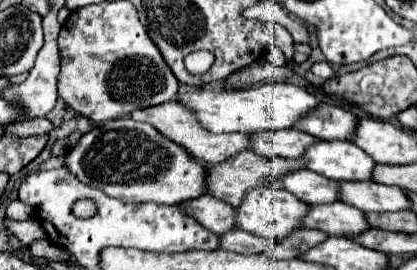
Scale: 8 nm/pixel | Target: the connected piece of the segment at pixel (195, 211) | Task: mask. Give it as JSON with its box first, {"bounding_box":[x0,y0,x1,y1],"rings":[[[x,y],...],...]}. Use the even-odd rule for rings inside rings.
{"bounding_box":[177,197,235,235],"rings":[[[195,197],[189,201],[183,201],[177,205],[183,213],[187,213],[189,217],[193,217],[199,225],[203,225],[207,231],[213,231],[217,235],[235,229],[235,209],[225,203],[225,201],[217,201],[215,197]]]}

